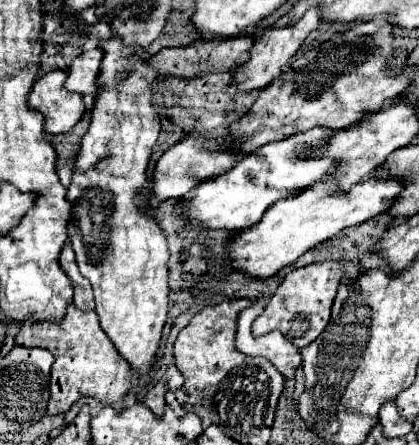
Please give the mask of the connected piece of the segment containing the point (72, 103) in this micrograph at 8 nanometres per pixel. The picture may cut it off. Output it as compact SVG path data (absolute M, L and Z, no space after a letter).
M50 71L42 75L30 93L30 107L40 111L46 119L44 127L48 133L70 131L84 115L82 95L72 93L64 87L66 71Z

